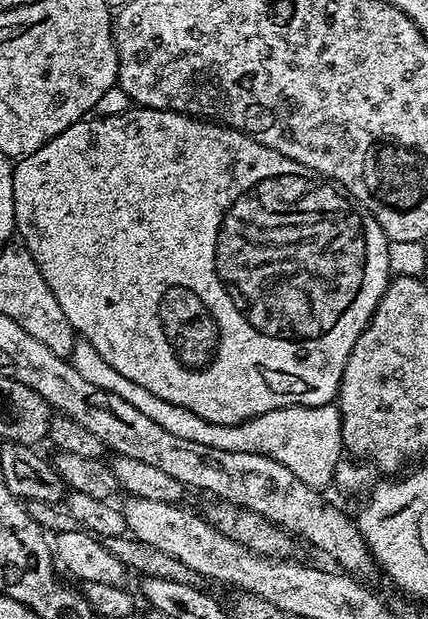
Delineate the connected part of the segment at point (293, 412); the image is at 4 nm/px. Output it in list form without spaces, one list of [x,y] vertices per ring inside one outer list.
[[[76,341],[69,361],[73,368],[77,368],[77,372],[81,372],[81,376],[85,376],[85,380],[89,380],[89,384],[116,394],[126,404],[131,404],[142,415],[149,416],[150,420],[165,428],[166,432],[196,444],[205,444],[209,448],[224,449],[226,452],[259,453],[271,457],[289,468],[302,483],[318,492],[325,491],[327,485],[330,487],[334,483],[334,469],[345,454],[341,436],[343,416],[339,413],[338,405],[286,406],[237,424],[213,424],[197,416],[197,412],[189,412],[189,408],[169,404],[167,400],[153,396],[149,388],[141,388],[141,384],[125,380],[125,376],[121,376],[117,368],[109,368],[109,364],[101,360],[97,350],[88,342]]]

